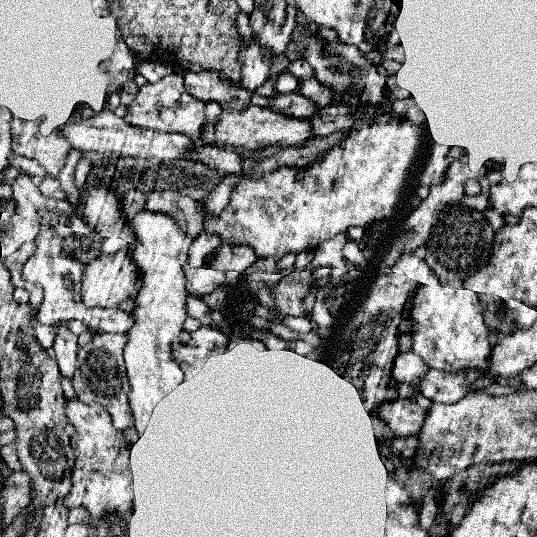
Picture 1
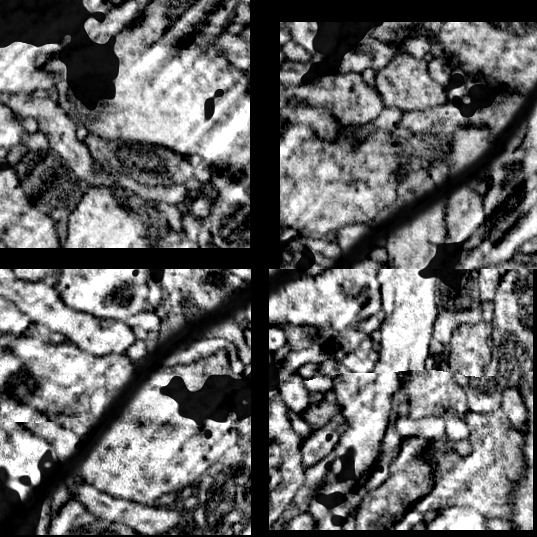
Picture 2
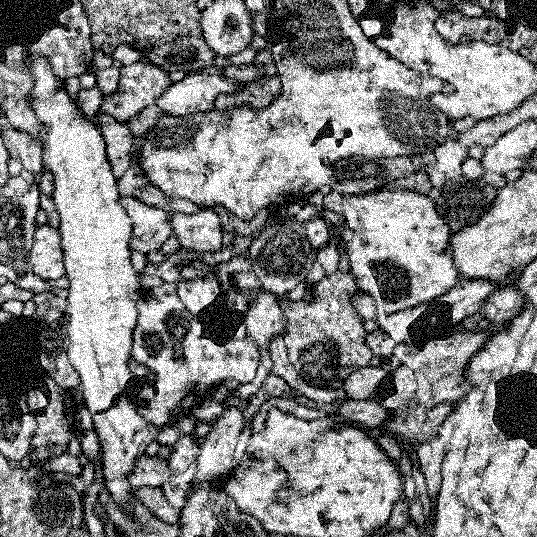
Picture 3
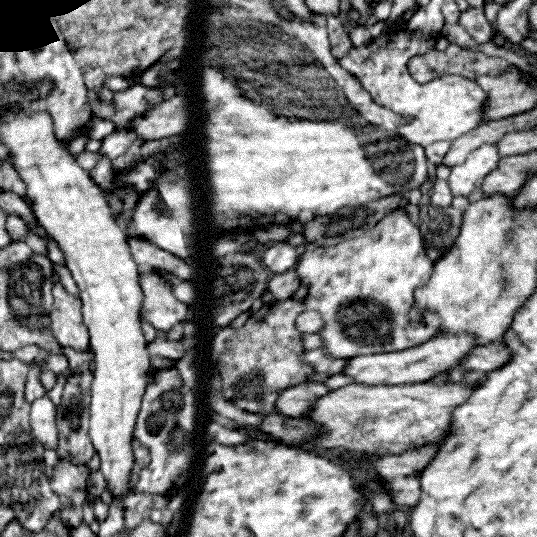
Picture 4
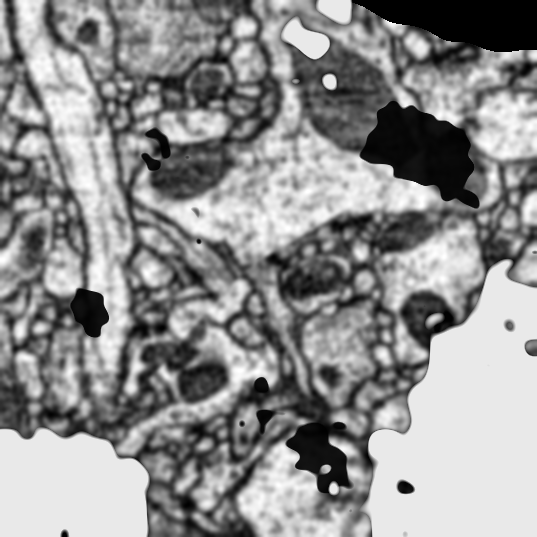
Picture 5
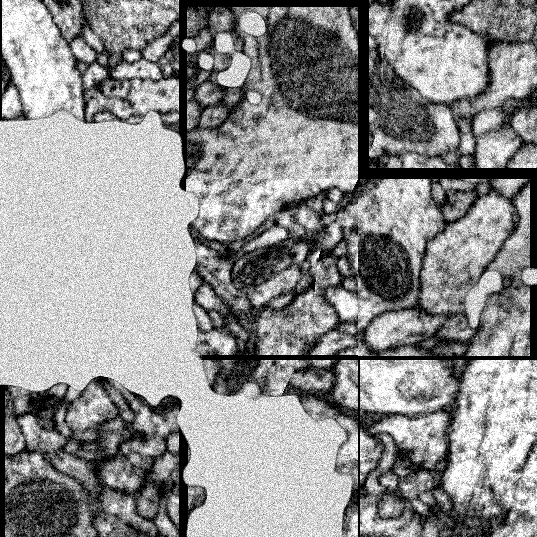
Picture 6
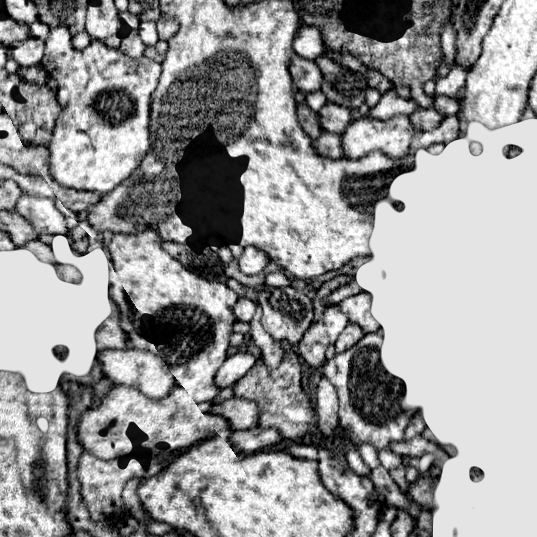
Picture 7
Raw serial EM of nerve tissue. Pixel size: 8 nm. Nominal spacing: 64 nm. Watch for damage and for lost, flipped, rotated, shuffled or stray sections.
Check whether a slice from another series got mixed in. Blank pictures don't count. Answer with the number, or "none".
none

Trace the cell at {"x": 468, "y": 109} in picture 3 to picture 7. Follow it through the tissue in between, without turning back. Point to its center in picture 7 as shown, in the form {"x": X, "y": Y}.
{"x": 101, "y": 136}

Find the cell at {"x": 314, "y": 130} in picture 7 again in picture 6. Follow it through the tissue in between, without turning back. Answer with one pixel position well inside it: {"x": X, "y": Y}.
{"x": 235, "y": 95}

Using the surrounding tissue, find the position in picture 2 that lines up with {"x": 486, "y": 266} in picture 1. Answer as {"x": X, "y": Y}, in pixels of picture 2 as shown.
{"x": 20, "y": 202}

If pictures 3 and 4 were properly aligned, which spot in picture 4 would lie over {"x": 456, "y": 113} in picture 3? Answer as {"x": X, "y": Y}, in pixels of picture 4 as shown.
{"x": 430, "y": 141}

